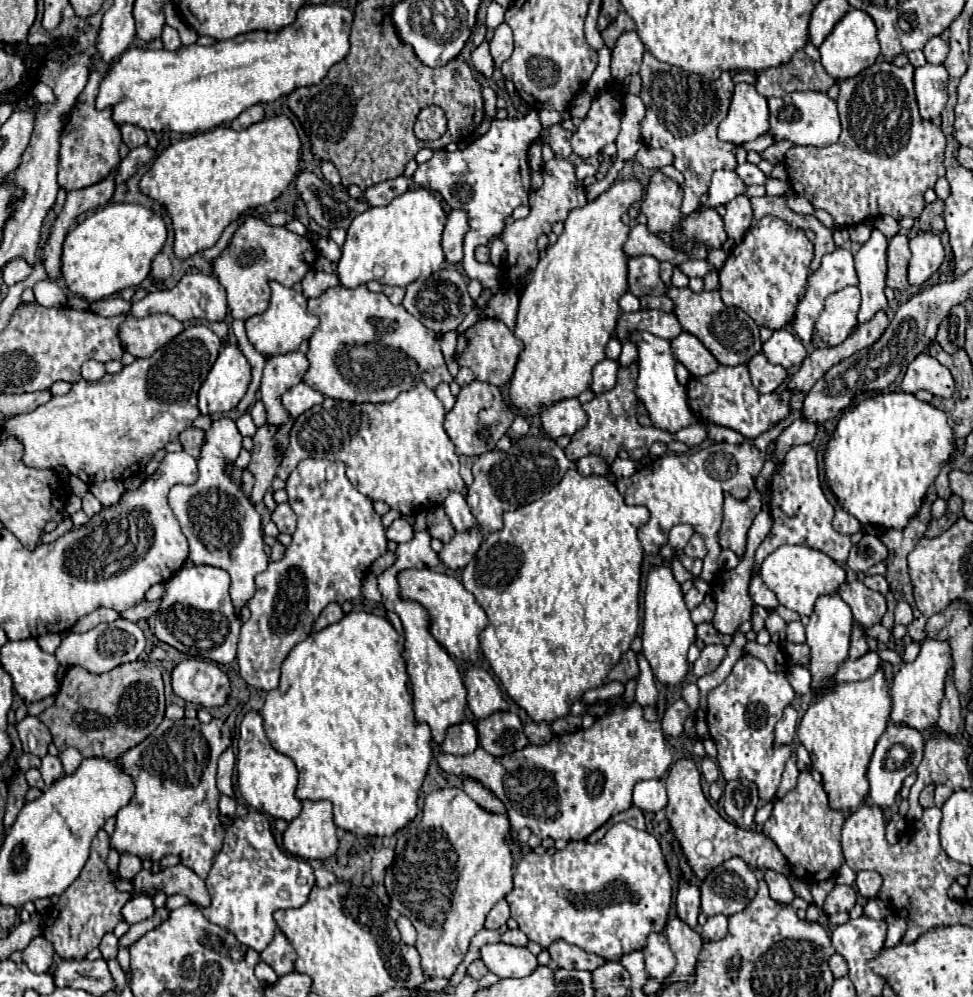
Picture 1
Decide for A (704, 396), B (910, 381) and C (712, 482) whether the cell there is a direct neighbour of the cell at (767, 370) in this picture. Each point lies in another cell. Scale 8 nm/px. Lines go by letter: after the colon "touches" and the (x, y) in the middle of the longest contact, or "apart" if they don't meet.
A: touches (753, 383)
B: apart
C: apart

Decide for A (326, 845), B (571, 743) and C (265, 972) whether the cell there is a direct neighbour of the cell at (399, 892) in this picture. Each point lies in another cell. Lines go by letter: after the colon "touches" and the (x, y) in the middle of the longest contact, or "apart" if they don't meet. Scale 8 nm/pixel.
A: apart
B: touches (509, 822)
C: apart

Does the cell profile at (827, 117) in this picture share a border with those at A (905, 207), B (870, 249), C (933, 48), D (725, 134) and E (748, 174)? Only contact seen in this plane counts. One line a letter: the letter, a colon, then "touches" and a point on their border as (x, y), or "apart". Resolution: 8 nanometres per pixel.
A: touches (828, 144)
B: apart
C: apart
D: touches (768, 114)
E: apart

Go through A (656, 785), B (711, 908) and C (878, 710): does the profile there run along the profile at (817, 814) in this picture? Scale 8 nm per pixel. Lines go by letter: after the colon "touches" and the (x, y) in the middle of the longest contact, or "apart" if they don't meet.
A: apart
B: apart
C: touches (828, 798)

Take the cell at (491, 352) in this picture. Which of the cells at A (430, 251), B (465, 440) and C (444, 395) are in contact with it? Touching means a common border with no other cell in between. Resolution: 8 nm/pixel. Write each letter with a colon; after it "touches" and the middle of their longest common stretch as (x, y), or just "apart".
A: apart
B: touches (488, 382)
C: apart

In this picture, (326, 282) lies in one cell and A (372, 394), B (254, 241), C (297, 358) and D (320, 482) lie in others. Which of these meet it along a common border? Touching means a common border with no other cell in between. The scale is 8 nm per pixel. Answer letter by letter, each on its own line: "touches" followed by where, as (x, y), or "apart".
A: touches (323, 292)
B: touches (305, 274)
C: apart
D: apart

